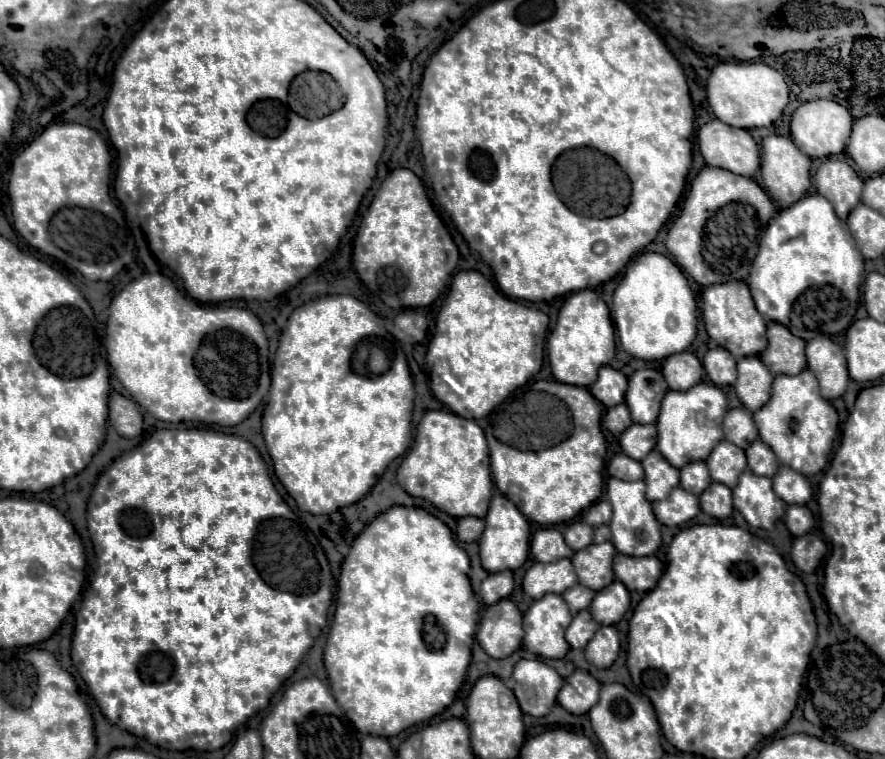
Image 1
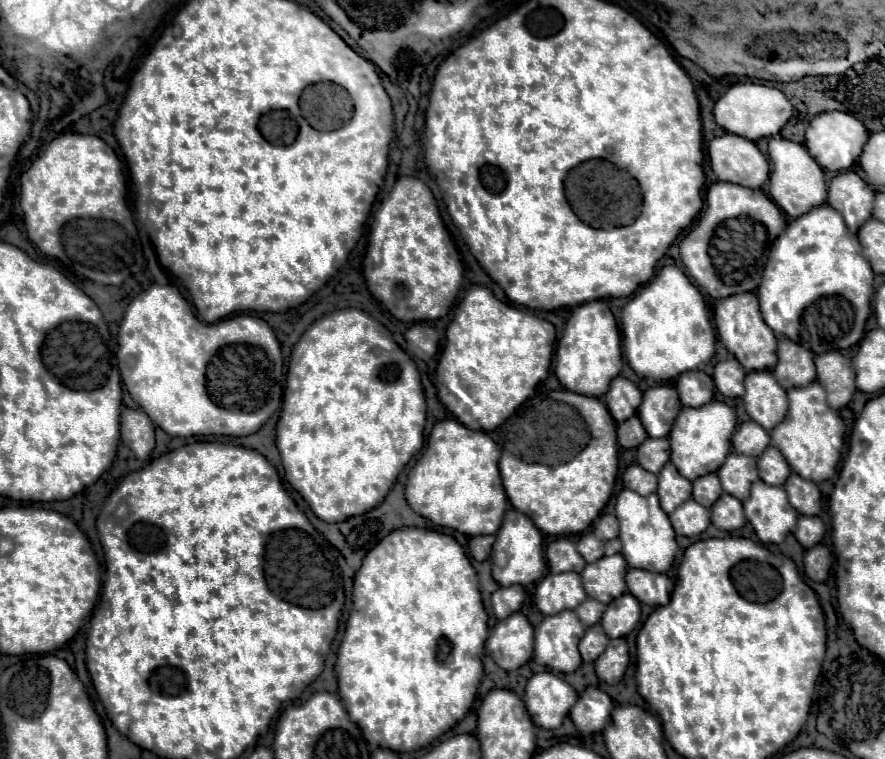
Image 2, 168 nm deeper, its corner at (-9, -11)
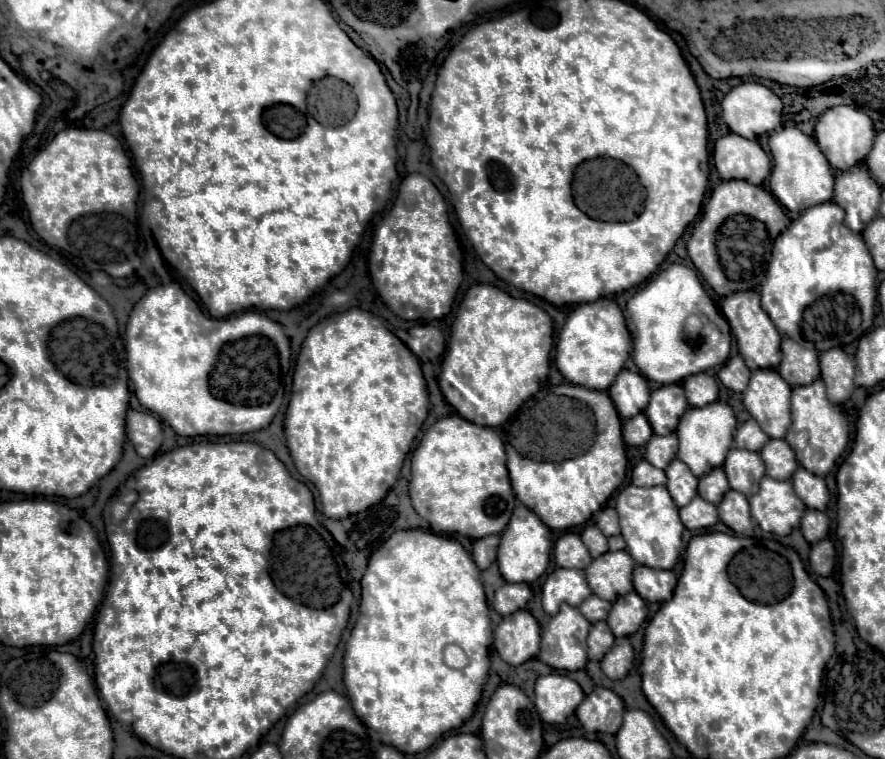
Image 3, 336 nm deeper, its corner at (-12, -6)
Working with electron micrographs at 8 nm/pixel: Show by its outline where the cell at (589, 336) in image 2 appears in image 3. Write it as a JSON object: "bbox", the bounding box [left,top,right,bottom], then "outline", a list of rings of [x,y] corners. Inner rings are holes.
{"bbox":[555,299,631,391],"outline":[[[613,299],[577,305],[577,309],[565,321],[555,351],[557,369],[567,381],[589,389],[607,391],[613,385],[617,373],[623,369],[631,351],[631,335],[619,305]]]}

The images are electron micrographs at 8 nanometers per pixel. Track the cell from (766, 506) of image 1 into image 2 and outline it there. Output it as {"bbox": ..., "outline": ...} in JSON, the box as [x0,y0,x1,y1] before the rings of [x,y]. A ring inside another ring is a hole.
{"bbox":[744,480,798,544],"outline":[[[762,480],[752,484],[750,498],[744,502],[744,514],[764,544],[784,542],[798,520],[798,512],[786,500],[786,490],[782,486],[768,486]]]}

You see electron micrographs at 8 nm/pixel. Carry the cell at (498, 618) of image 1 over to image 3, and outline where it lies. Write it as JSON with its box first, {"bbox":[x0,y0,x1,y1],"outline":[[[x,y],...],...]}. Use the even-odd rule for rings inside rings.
{"bbox":[495,609,541,665],"outline":[[[521,609],[503,617],[495,629],[495,649],[509,665],[521,665],[539,651],[541,629],[535,617]]]}

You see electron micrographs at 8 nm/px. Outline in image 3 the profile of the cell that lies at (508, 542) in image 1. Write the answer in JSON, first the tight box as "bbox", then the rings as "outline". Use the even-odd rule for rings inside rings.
{"bbox":[497,505,551,583],"outline":[[[525,505],[515,507],[509,527],[501,533],[501,545],[497,553],[499,571],[507,583],[533,583],[545,573],[549,565],[549,553],[551,553],[549,533],[551,533],[549,527],[545,527],[541,519],[533,515],[533,511],[529,511]]]}

